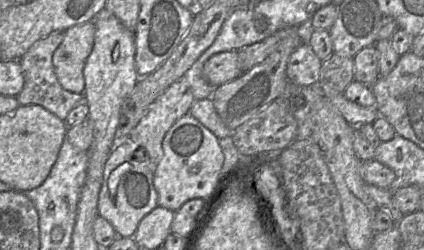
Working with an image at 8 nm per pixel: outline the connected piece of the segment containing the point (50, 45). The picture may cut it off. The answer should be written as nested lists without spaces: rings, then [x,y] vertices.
[[[55,31],[34,43],[26,54],[20,59],[22,73],[24,77],[24,86],[17,96],[17,100],[21,106],[39,105],[57,116],[61,120],[65,120],[68,113],[84,100],[82,94],[72,93],[65,90],[59,83],[52,58],[55,50],[61,44],[65,31]]]

